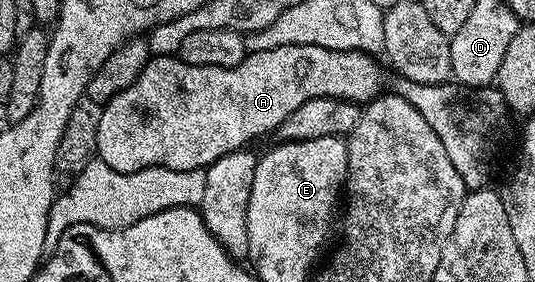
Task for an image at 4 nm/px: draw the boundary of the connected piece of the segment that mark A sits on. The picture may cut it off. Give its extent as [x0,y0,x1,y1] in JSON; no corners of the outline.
[97,45,385,173]

